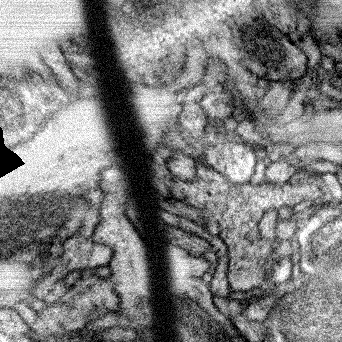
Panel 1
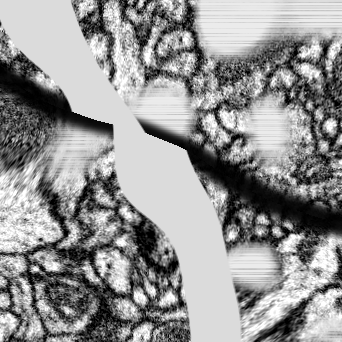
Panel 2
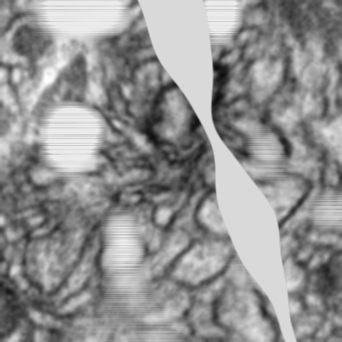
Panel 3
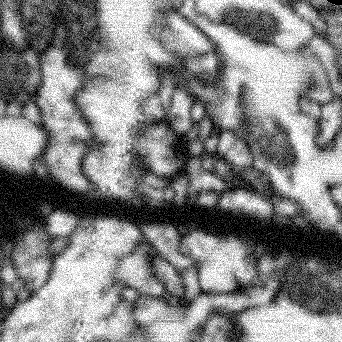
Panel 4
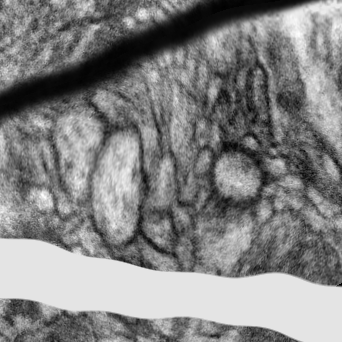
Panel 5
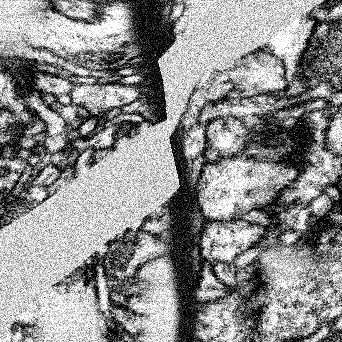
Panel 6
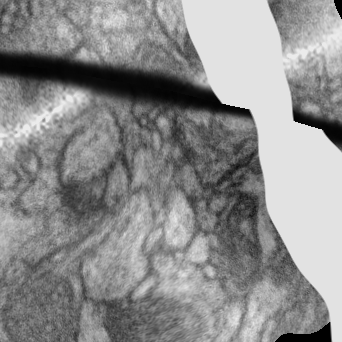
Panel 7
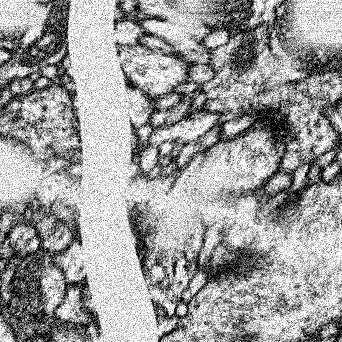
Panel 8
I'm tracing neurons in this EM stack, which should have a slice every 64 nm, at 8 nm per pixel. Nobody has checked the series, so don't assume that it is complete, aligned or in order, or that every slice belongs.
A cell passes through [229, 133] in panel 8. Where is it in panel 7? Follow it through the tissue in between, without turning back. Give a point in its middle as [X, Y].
[117, 178]

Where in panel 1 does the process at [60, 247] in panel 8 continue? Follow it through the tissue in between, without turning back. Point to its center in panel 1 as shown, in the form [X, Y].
[178, 237]

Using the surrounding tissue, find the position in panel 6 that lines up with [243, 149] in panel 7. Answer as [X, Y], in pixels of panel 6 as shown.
[116, 77]

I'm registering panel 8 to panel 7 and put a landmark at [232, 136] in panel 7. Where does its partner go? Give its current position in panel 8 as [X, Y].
[18, 126]

